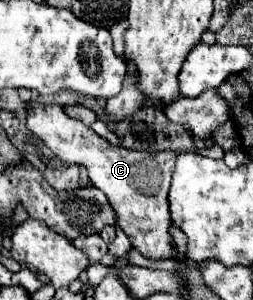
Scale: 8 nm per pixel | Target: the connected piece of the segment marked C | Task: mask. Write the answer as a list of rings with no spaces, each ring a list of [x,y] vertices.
[[[30,102],[26,110],[26,128],[62,162],[84,164],[88,168],[90,182],[106,194],[116,214],[116,226],[130,238],[132,248],[150,260],[174,258],[176,248],[170,236],[172,218],[168,208],[168,188],[176,164],[174,152],[138,152],[112,146],[92,128],[70,118],[64,106],[58,104]]]

